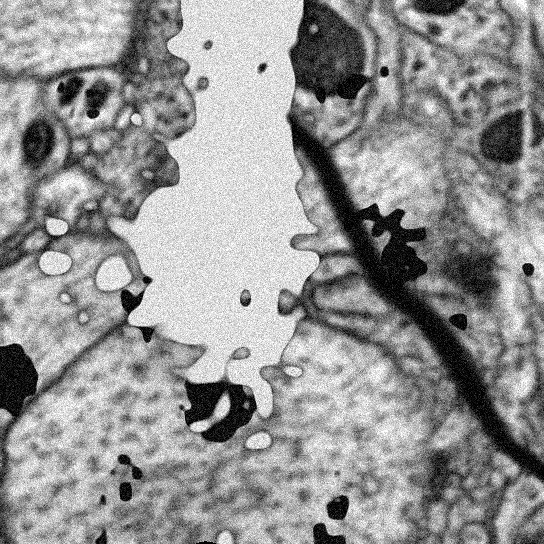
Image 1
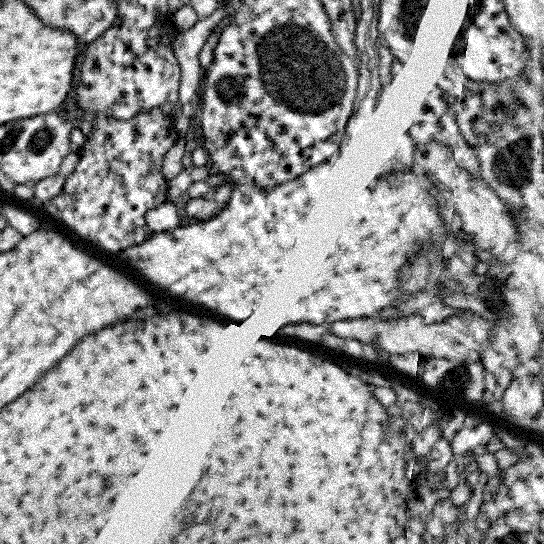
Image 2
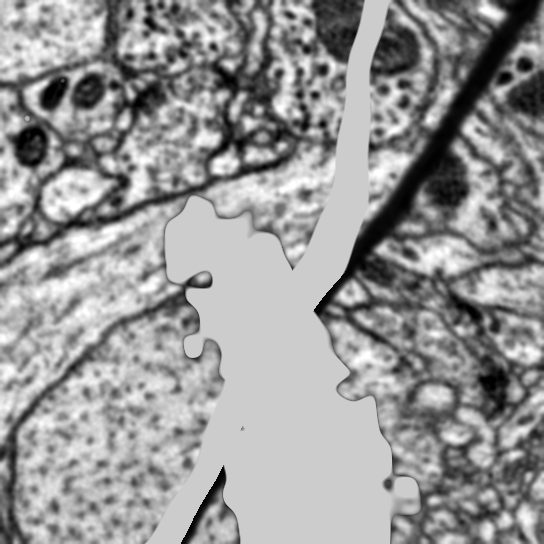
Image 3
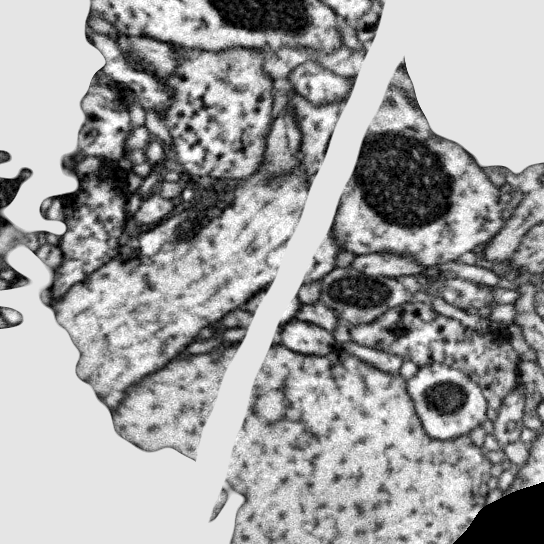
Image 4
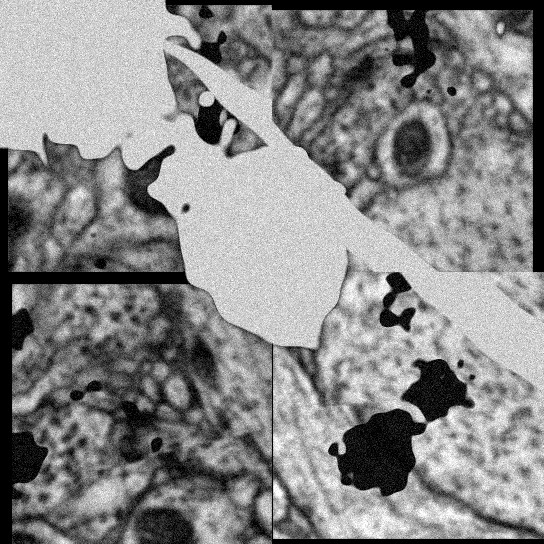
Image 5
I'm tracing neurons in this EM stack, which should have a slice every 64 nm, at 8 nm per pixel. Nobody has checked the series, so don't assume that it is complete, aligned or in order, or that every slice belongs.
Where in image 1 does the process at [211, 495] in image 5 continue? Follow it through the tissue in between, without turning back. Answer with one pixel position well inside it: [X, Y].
[88, 101]

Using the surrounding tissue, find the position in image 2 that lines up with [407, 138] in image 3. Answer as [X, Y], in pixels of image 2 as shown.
[317, 172]

